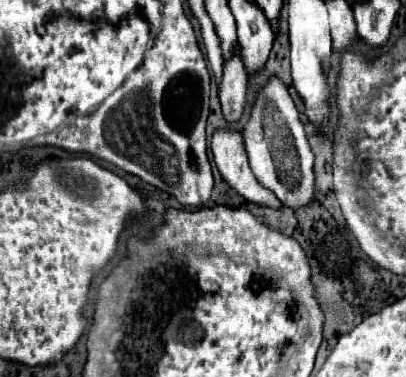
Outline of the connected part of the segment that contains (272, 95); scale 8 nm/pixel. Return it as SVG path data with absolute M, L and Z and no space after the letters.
M271 74L267 84L259 88L249 120L243 128L243 140L253 174L265 188L273 190L283 204L301 208L313 200L313 152L303 132L295 102L279 76Z

